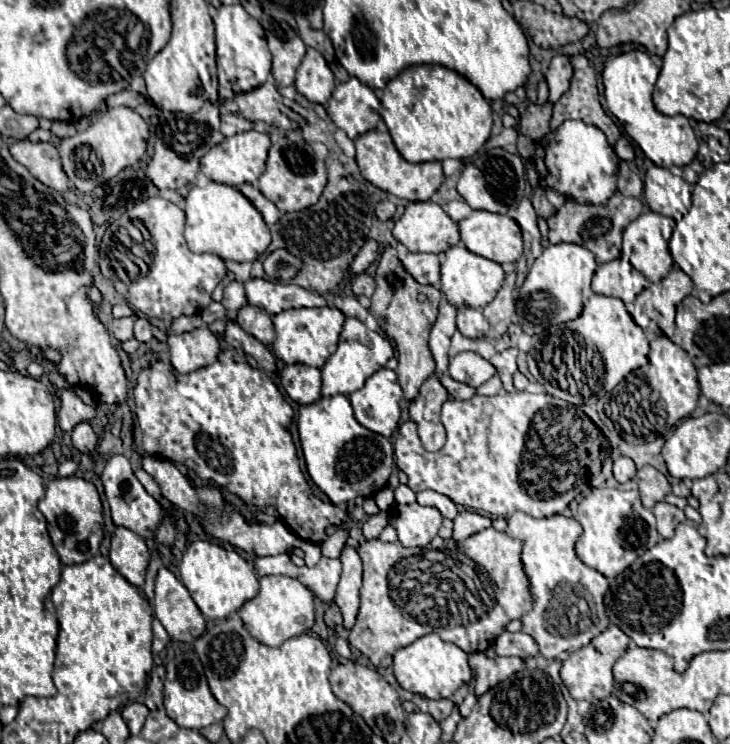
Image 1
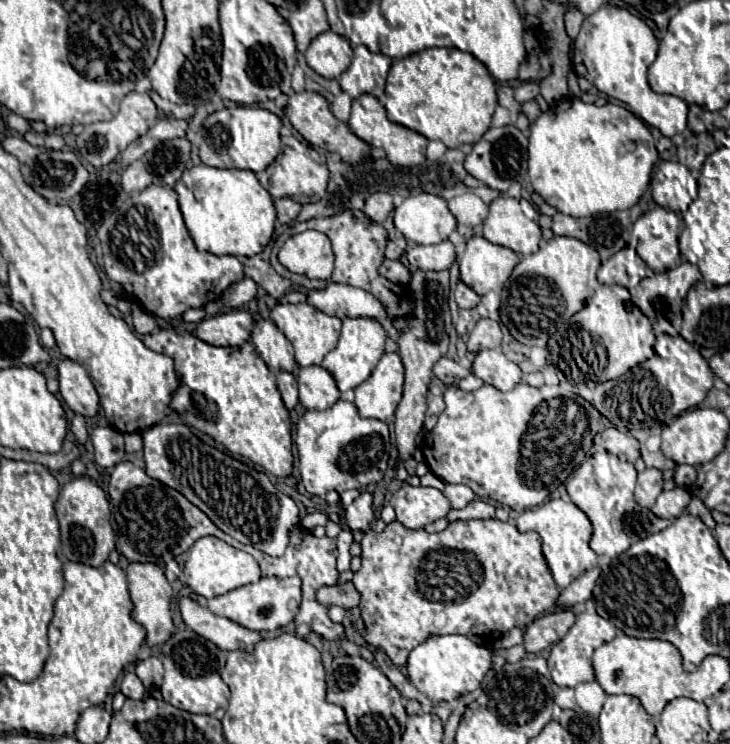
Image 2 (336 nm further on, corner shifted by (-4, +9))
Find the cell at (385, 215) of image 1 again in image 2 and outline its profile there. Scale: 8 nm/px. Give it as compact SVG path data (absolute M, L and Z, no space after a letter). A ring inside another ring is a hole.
M373 193L365 201L365 213L377 221L383 223L393 211L393 197L389 193Z

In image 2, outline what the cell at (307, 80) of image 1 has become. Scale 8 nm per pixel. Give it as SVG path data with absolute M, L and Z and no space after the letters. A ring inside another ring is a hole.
M333 31L315 37L305 51L307 65L325 79L337 79L351 63L351 45Z

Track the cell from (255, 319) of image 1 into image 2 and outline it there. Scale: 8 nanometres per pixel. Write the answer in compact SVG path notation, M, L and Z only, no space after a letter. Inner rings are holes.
M259 319L251 331L251 339L271 371L293 371L297 367L293 345L271 319Z

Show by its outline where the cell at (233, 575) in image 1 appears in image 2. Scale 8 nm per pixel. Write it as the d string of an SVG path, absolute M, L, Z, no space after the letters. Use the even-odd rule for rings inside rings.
M203 537L199 541L195 541L195 545L189 551L189 557L185 561L183 567L185 573L185 581L187 585L201 597L205 599L213 599L217 595L225 595L237 587L249 585L249 583L257 583L261 579L261 569L259 563L245 551L239 551L231 545L227 545L225 541L217 539L217 537Z

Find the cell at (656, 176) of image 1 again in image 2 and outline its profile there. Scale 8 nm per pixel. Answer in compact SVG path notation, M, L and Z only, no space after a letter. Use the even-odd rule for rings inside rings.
M661 161L651 179L651 194L657 205L683 215L687 205L698 197L697 177L679 162Z

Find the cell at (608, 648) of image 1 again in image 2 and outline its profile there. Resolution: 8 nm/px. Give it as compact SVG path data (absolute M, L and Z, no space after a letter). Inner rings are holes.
M579 613L575 625L567 631L567 635L553 645L551 655L547 659L549 663L549 671L553 681L559 687L577 687L579 683L587 683L587 681L595 681L595 673L593 673L593 651L597 647L601 647L603 643L609 643L613 637L617 635L617 629L613 623L605 621L603 617L599 617L597 613Z

